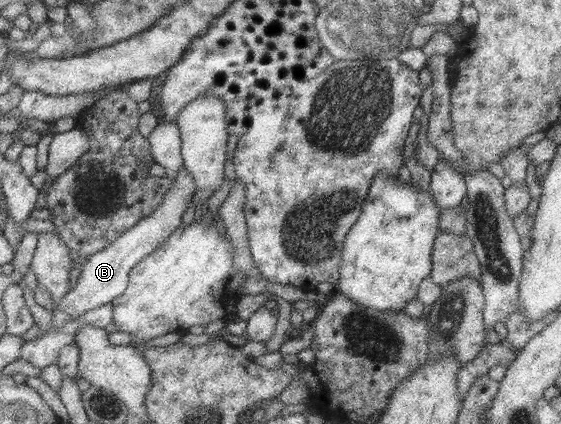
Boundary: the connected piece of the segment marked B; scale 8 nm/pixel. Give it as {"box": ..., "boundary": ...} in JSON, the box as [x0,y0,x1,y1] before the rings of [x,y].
{"box":[51,168,196,329],"boundary":[[[181,168],[172,177],[172,187],[163,195],[162,201],[151,214],[138,220],[130,229],[125,230],[113,242],[107,243],[100,251],[91,253],[81,266],[81,272],[75,286],[63,295],[63,298],[51,311],[51,328],[56,329],[66,320],[93,310],[105,303],[110,303],[116,296],[123,294],[128,285],[128,272],[142,258],[163,244],[167,237],[181,224],[181,216],[188,206],[188,202],[196,191],[191,173]]]}

